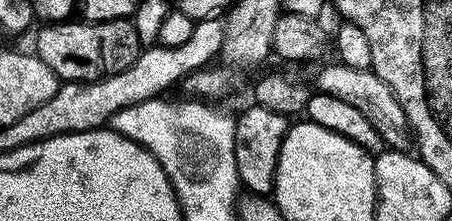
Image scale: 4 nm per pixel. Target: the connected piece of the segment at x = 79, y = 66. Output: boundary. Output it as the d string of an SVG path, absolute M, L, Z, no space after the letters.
M116 17L110 21L86 21L70 19L56 23L45 23L37 33L35 55L62 82L98 81L119 71L127 71L131 63L141 54L143 48L139 31L135 31L132 20L127 17Z

